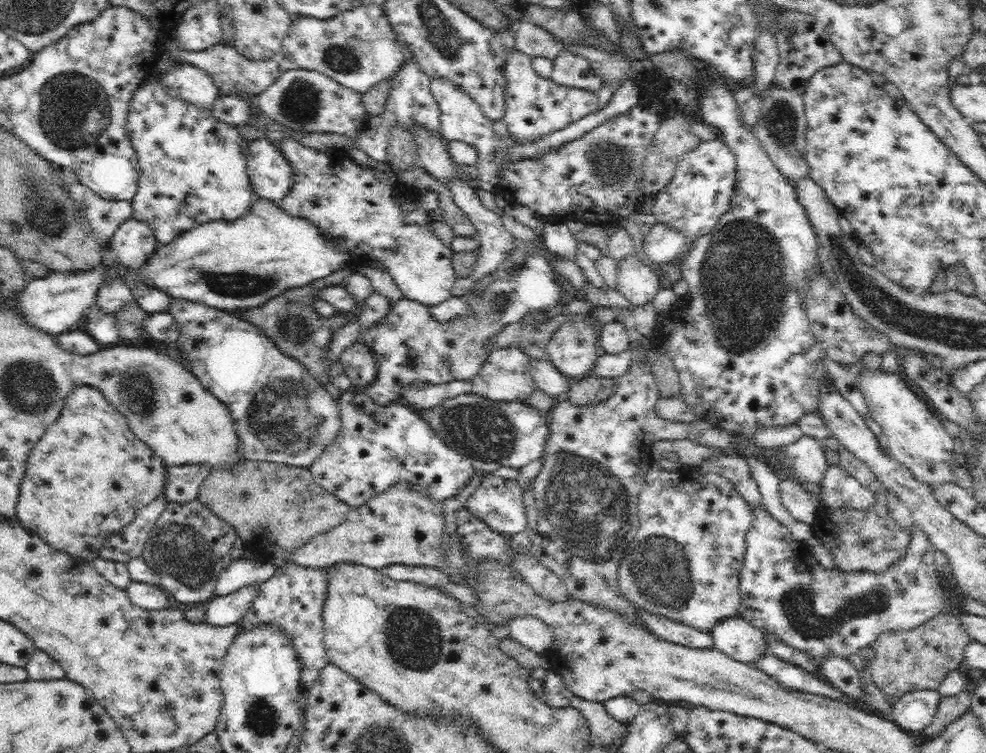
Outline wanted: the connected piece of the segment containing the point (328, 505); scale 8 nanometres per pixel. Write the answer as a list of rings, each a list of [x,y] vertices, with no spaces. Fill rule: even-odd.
[[[244,459],[234,466],[222,464],[220,468],[211,468],[210,474],[200,485],[197,497],[214,514],[236,529],[239,542],[246,549],[252,550],[256,556],[260,556],[262,563],[272,562],[278,568],[282,568],[284,564],[290,562],[289,556],[299,546],[305,545],[310,538],[328,532],[331,528],[344,522],[351,509],[350,505],[342,502],[336,495],[324,490],[314,480],[309,467]]]

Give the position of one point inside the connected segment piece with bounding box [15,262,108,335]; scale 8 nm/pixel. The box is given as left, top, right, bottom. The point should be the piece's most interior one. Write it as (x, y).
(54, 304)

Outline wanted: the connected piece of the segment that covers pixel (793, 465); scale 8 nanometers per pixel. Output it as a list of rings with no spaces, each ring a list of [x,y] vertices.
[[[803,434],[796,442],[783,449],[785,466],[789,466],[799,480],[821,484],[828,468],[821,440]]]

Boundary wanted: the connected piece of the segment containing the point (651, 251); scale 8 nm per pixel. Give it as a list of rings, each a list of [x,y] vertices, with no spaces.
[[[658,222],[651,225],[649,233],[643,240],[642,256],[646,256],[656,264],[676,259],[685,249],[687,238],[672,230],[667,224]]]

